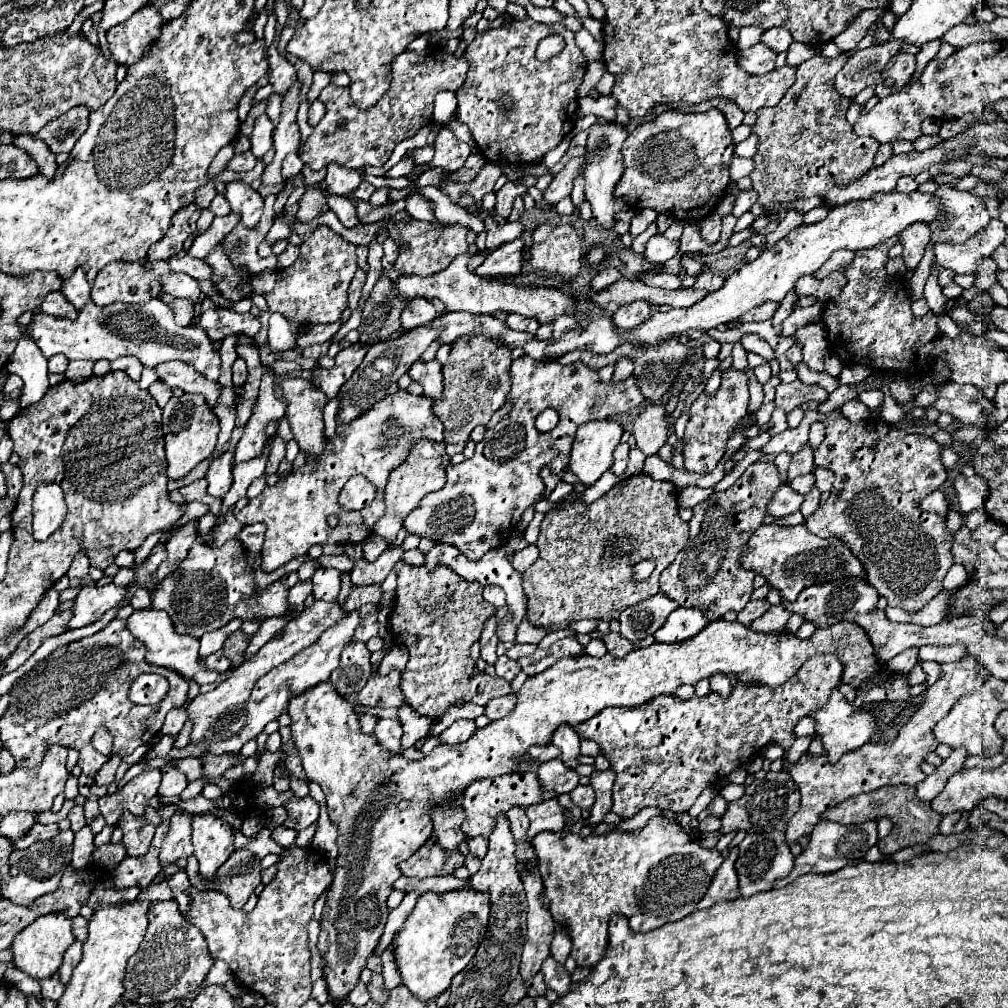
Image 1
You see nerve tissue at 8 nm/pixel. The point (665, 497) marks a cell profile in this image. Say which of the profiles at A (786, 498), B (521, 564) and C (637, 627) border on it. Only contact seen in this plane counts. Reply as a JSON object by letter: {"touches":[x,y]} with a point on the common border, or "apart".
{"A":"apart","B":{"touches":[535,560]},"C":{"touches":[635,604]}}

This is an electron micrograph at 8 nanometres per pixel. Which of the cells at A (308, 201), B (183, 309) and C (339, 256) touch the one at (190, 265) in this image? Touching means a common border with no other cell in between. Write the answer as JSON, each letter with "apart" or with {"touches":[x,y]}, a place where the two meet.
{"A":"apart","B":"apart","C":"apart"}

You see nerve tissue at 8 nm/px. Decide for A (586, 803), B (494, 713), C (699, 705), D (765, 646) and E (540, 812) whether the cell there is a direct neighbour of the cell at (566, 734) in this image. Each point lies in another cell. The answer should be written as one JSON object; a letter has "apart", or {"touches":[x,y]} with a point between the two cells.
{"A":"apart","B":"apart","C":{"touches":[576,733]},"D":{"touches":[557,727]},"E":"apart"}

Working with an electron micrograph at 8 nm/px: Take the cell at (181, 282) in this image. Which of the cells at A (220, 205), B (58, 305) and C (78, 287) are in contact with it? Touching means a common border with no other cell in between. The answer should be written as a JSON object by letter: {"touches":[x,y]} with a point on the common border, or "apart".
{"A":"apart","B":"apart","C":"apart"}

